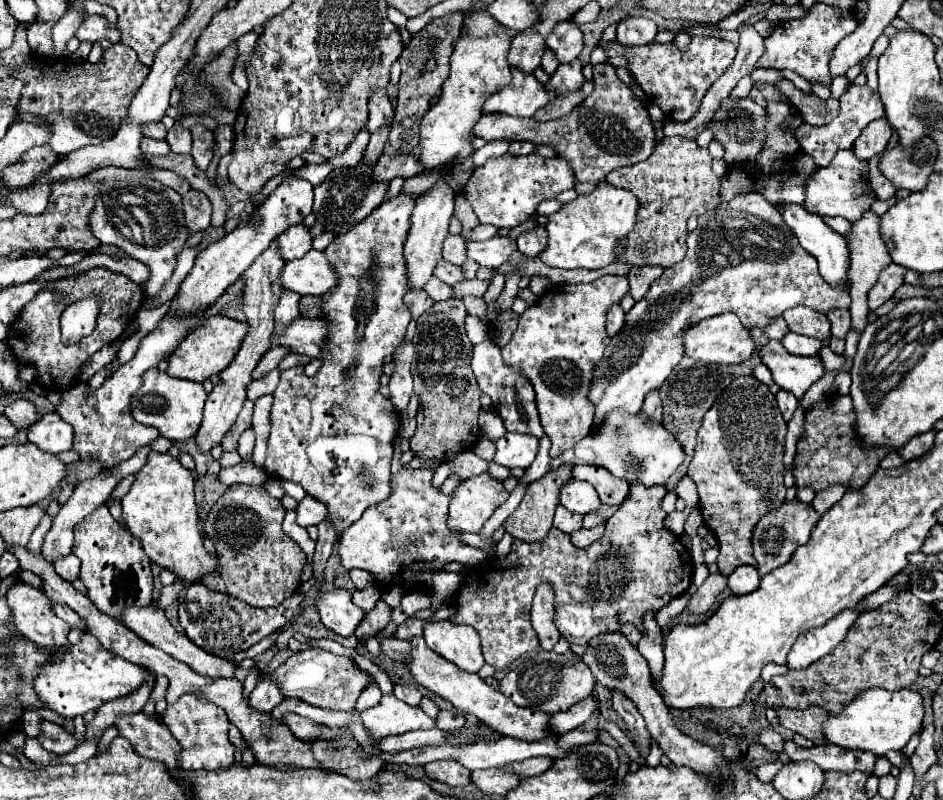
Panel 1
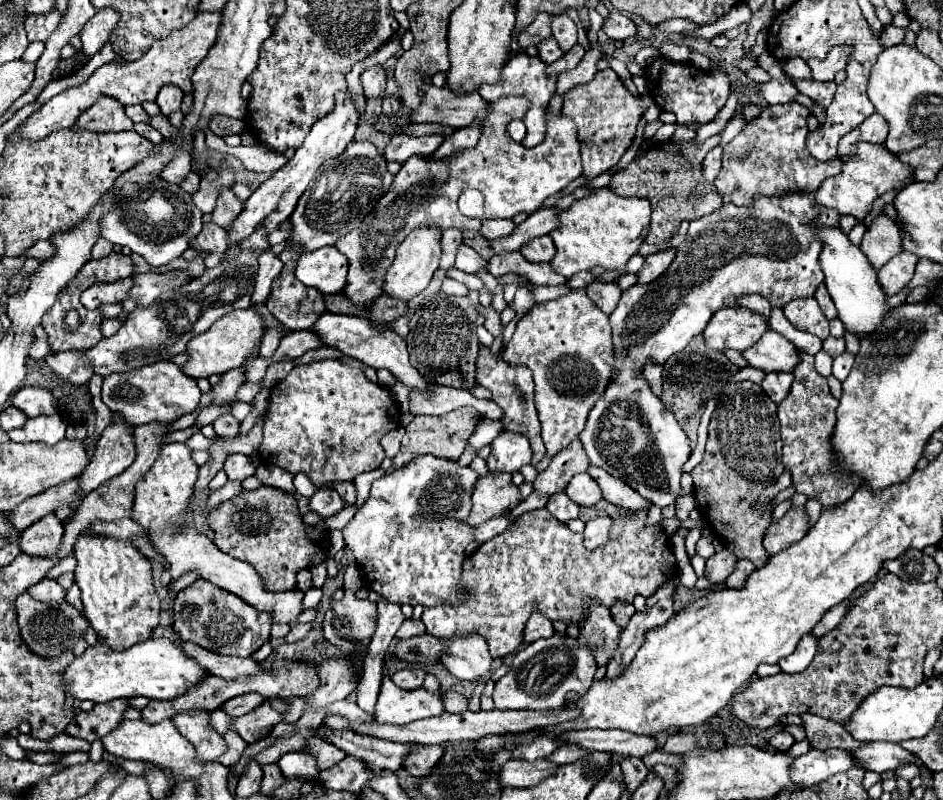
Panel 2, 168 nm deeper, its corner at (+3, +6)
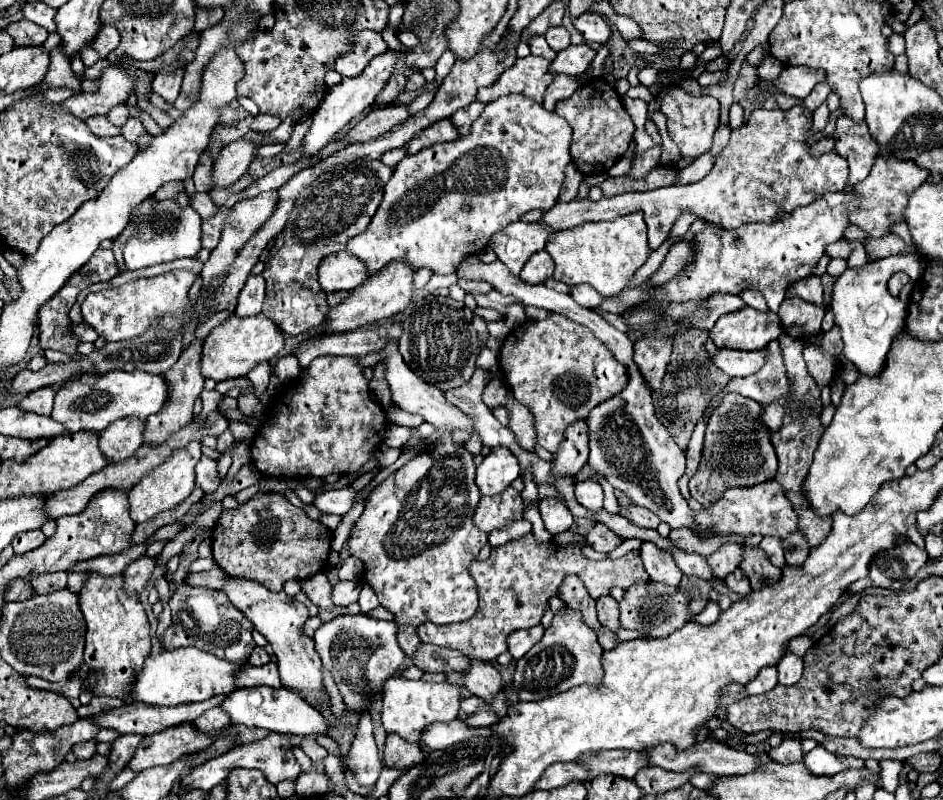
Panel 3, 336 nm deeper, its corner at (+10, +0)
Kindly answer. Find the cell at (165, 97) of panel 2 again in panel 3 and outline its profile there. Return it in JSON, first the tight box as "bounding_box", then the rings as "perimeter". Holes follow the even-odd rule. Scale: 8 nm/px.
{"bounding_box":[151,68,183,104],"perimeter":[[[177,68],[175,72],[159,72],[155,76],[155,82],[151,84],[151,92],[173,104],[181,88],[181,78],[183,78],[183,68]]]}

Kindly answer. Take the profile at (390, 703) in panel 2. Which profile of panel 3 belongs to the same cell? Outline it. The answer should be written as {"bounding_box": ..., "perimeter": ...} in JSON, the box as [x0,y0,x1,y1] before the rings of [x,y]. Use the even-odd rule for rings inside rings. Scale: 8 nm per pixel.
{"bounding_box":[381,676,461,742],"perimeter":[[[399,676],[392,677],[383,683],[381,722],[387,732],[395,732],[409,742],[417,742],[421,730],[431,722],[451,722],[459,714],[461,688],[449,682],[413,682]]]}

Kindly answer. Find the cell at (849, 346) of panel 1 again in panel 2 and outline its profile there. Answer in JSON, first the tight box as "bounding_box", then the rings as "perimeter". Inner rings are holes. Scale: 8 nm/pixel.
{"bounding_box":[832,352,854,382],"perimeter":[[[844,352],[844,354],[840,354],[838,358],[834,358],[834,372],[832,372],[832,374],[834,374],[840,382],[844,382],[846,376],[850,374],[852,364],[854,364],[854,356],[848,354],[848,352]]]}

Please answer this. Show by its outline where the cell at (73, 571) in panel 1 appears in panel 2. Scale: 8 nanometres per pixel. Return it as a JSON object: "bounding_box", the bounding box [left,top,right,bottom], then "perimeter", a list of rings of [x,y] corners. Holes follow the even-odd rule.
{"bounding_box":[20,514,62,556],"perimeter":[[[50,514],[34,522],[20,534],[20,548],[30,556],[54,556],[62,534],[62,522],[54,514]]]}

